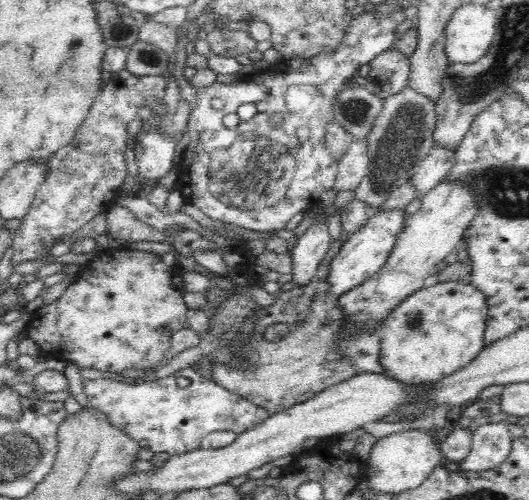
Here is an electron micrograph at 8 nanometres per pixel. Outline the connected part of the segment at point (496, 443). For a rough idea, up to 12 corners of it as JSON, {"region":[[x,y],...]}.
{"region":[[505,422],[473,431],[459,470],[495,469],[510,455],[512,436]]}

